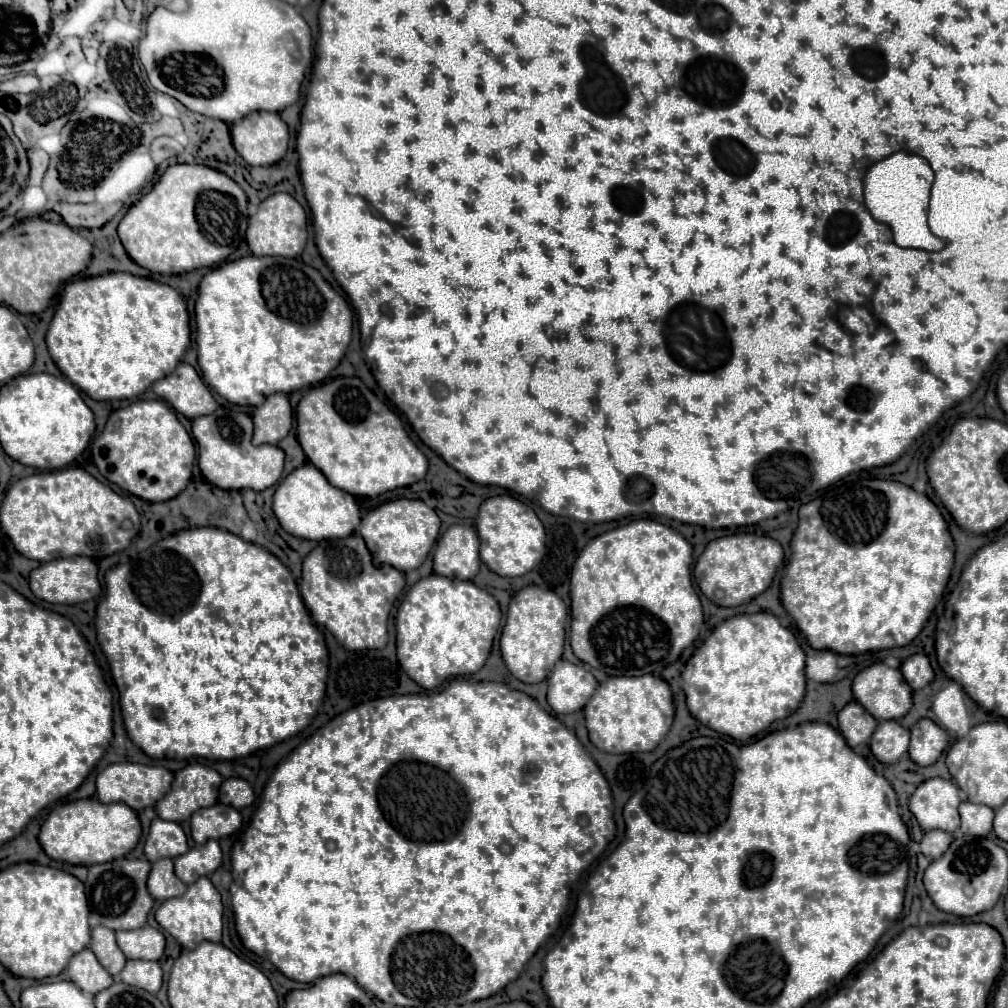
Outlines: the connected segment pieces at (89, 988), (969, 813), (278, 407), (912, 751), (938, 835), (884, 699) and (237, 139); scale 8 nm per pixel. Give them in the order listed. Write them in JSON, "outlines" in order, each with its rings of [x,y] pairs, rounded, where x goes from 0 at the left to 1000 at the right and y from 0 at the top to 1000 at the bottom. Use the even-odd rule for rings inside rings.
{"outlines":[[[[88,940],[80,942],[70,950],[66,966],[70,974],[74,974],[86,986],[96,986],[112,976],[112,968],[96,954],[94,946]]],[[[953,796],[953,825],[961,829],[979,829],[985,823],[985,804],[977,798]]],[[[269,391],[251,409],[251,440],[275,440],[285,433],[291,423],[291,411],[287,394]]],[[[916,712],[904,722],[902,750],[912,760],[924,760],[932,754],[941,738],[941,730],[926,714]]],[[[922,823],[916,827],[916,833],[912,835],[914,847],[920,849],[922,853],[928,853],[941,841],[943,833],[945,833],[943,827],[936,825],[936,823]]],[[[876,657],[866,659],[848,671],[846,690],[870,714],[892,714],[906,698],[904,685],[894,673],[894,667]]],[[[251,111],[227,127],[235,153],[247,165],[275,163],[285,151],[287,127],[273,111]]]]}

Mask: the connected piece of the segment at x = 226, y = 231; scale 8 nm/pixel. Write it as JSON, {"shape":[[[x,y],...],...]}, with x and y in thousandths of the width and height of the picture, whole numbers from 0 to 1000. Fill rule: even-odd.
{"shape":[[[172,163],[148,192],[118,220],[118,236],[132,260],[152,272],[186,272],[221,260],[235,248],[245,228],[245,194],[217,169]]]}

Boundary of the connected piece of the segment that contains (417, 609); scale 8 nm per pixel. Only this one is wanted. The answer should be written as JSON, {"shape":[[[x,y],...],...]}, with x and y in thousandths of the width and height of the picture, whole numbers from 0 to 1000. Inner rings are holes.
{"shape":[[[428,569],[408,581],[394,605],[394,655],[404,671],[424,685],[451,671],[471,669],[487,647],[495,615],[495,599],[483,585],[469,577]]]}

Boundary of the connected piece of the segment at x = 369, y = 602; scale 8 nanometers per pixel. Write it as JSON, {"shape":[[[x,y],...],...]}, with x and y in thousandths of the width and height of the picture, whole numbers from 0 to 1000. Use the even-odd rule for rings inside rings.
{"shape":[[[358,532],[320,536],[301,556],[298,590],[314,621],[322,621],[342,645],[378,645],[385,636],[385,615],[392,593],[402,583],[402,571],[388,563],[372,563]]]}

